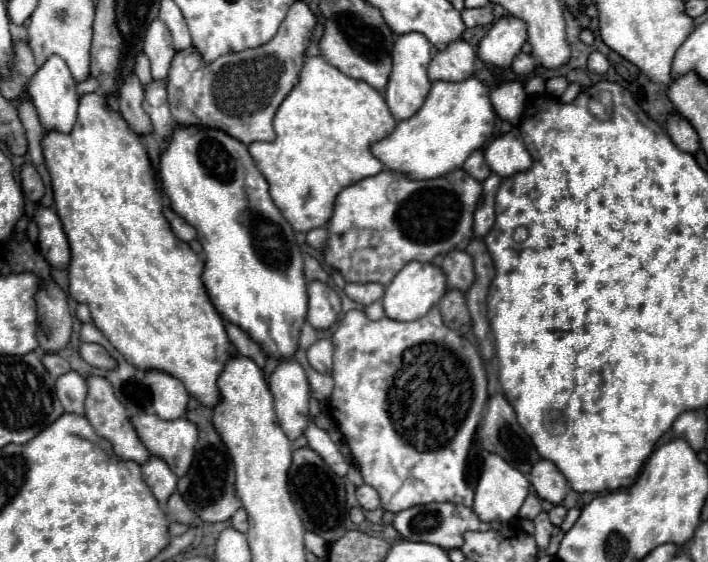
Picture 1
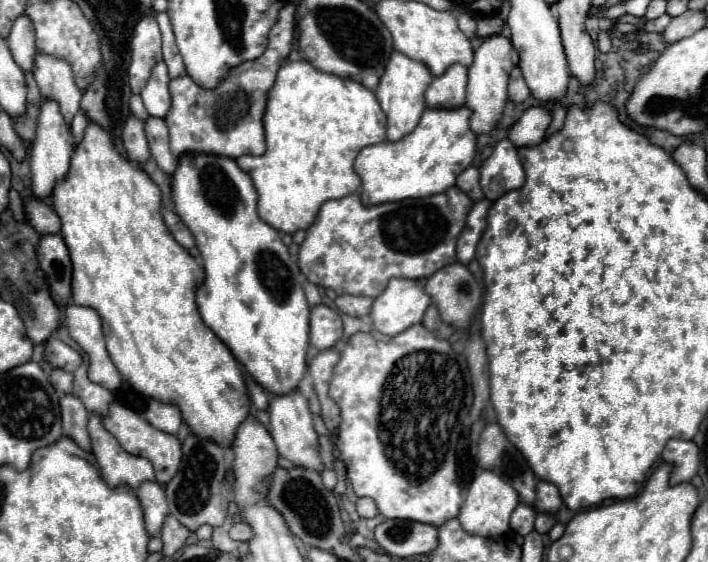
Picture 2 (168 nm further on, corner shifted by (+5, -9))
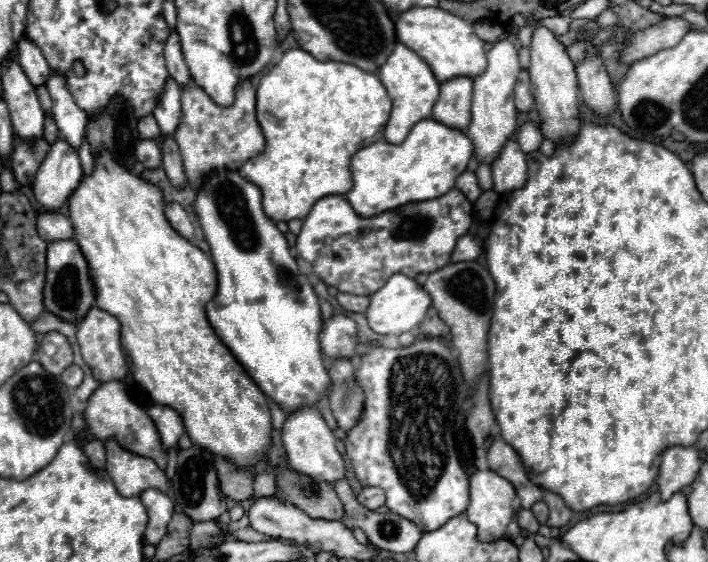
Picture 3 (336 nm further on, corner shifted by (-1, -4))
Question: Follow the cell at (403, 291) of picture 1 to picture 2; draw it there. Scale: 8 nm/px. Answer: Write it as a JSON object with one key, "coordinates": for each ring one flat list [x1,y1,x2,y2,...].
{"coordinates":[[392,279,382,295,374,299,370,317,374,329,394,337,404,329,420,323,432,299,418,279]]}

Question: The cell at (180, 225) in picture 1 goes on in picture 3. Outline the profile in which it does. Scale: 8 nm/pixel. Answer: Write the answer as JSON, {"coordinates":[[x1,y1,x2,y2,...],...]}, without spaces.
{"coordinates":[[168,202,166,204,166,218,170,222,170,226,182,234,184,238,192,238,194,234,194,224,190,220,190,216,186,214,186,210,178,204,178,202]]}

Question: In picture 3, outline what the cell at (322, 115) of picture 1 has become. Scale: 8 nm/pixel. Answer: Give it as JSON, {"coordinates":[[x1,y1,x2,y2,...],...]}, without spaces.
{"coordinates":[[292,48,292,50,286,50,282,60,272,66,266,74,262,74,262,78,258,78,256,82,256,118,258,118,258,124,264,132,264,138,266,138,266,150,262,154,258,154,256,158,248,160,242,168,240,168,240,176,246,178,248,182,256,184,262,192,262,206,264,206,264,212,270,220,274,222,288,222,292,218,298,218,298,220,304,220,306,218,306,212,310,212,310,208,314,206,316,200,320,200,322,196,328,196,328,194,346,194,346,188,350,188,350,172,346,172,346,168,350,168,350,156,354,156,354,152,358,152,358,148,364,148,364,146,370,146,370,142,354,127,347,114,347,108,341,101,339,92,332,83,332,62,326,60,326,62,320,62,316,60,312,54,304,52,302,48]]}

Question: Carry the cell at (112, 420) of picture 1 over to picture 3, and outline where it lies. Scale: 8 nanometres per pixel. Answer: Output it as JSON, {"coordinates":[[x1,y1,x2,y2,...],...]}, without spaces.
{"coordinates":[[106,440,106,472,122,496,140,496,148,488,168,492,168,478,154,460,134,456,114,440]]}

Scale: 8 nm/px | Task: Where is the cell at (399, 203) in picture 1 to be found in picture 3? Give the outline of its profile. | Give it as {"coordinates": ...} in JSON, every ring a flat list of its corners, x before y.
{"coordinates":[[458,188,440,198,404,204,372,218,360,218,342,196,324,196,302,220,302,230,296,236,296,256,310,262,328,286,348,294,370,296,392,274,402,272,416,278,420,272,430,274,444,268,450,262,456,240,472,224,472,204]]}

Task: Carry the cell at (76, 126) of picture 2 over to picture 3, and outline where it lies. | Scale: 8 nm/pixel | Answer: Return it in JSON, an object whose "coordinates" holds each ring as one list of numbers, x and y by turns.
{"coordinates":[[84,142,84,144,80,146,78,154,80,154,80,162,82,162,84,174,86,174,86,176,92,174,92,170,94,170,94,156,92,156,92,152,90,152,90,144]]}

